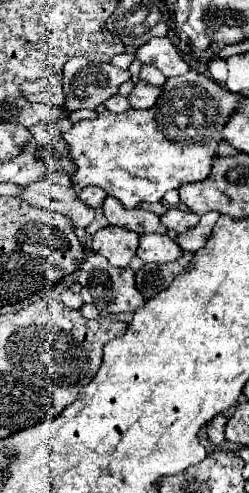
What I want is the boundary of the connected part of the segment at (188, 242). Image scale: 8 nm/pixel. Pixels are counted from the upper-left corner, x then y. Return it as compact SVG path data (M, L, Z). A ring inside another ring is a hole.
M207 212L207 214L203 214L201 220L199 220L199 224L195 228L189 228L187 232L183 232L183 234L177 236L177 244L183 250L187 250L187 252L197 252L209 240L211 230L213 230L213 226L215 226L215 222L217 222L219 216L221 216L219 212Z

